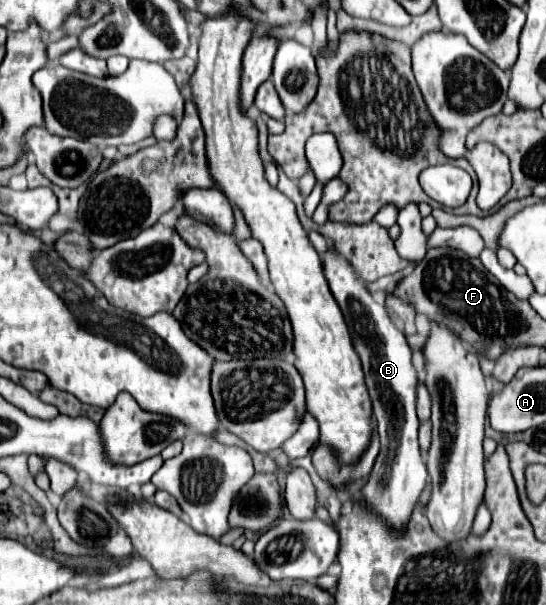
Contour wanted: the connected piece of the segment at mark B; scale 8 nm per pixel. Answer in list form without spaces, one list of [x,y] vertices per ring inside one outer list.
[[[329,248],[325,254],[321,254],[323,272],[327,282],[331,284],[331,292],[345,316],[345,322],[349,326],[353,346],[363,362],[365,382],[371,392],[373,400],[373,414],[379,422],[379,438],[381,438],[381,452],[375,460],[375,466],[371,470],[369,482],[361,490],[363,500],[379,514],[383,520],[395,528],[401,530],[403,524],[409,522],[409,516],[413,512],[413,506],[417,504],[425,482],[427,482],[427,468],[423,462],[423,456],[419,452],[417,442],[417,370],[411,362],[411,348],[403,336],[403,332],[391,322],[387,310],[383,304],[377,304],[367,290],[367,284],[361,280],[361,276],[339,256],[335,248]]]

